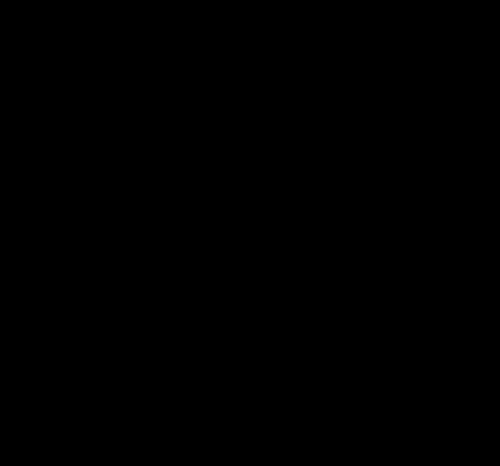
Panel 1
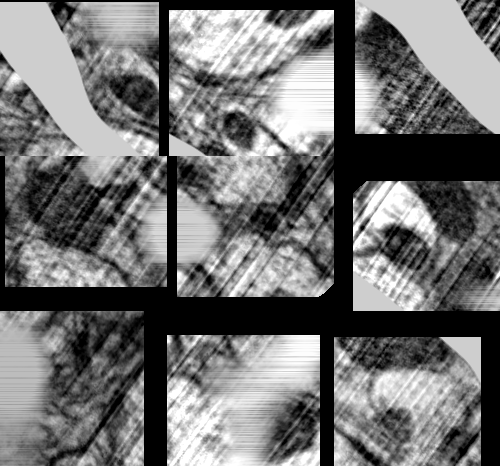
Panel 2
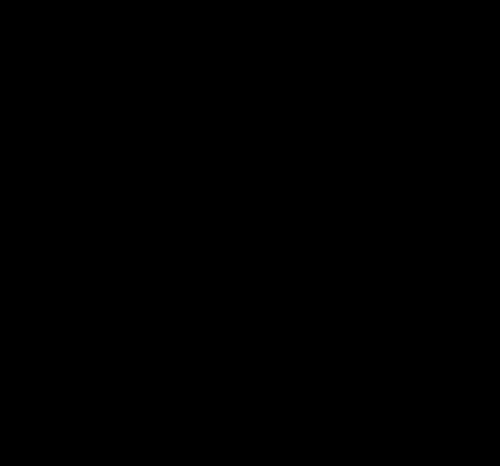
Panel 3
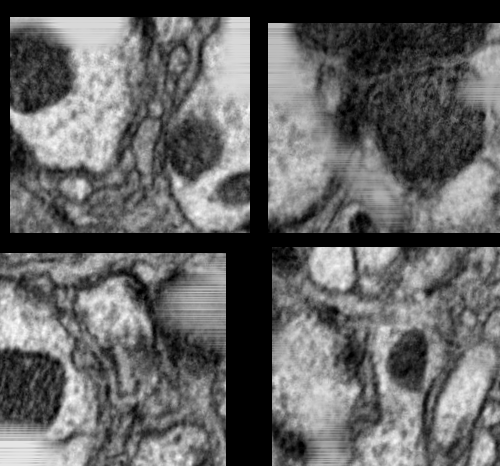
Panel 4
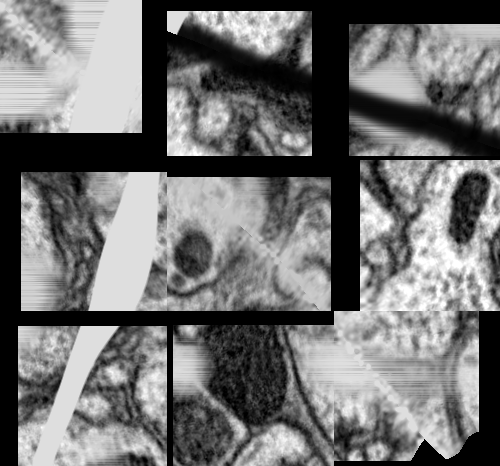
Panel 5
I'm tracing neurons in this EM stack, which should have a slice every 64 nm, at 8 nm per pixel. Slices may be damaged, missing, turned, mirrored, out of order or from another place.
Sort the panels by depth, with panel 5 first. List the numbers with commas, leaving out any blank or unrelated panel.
5, 4, 2

